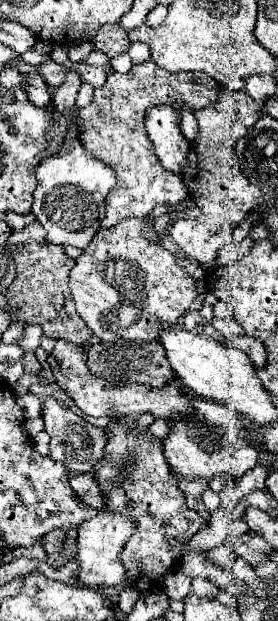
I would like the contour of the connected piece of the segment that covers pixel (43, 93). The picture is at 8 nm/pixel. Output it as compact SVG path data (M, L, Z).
M29 74L29 78L27 78L27 94L29 94L29 100L35 106L41 106L41 108L47 106L49 100L51 100L47 84L43 82L43 78L39 74Z

